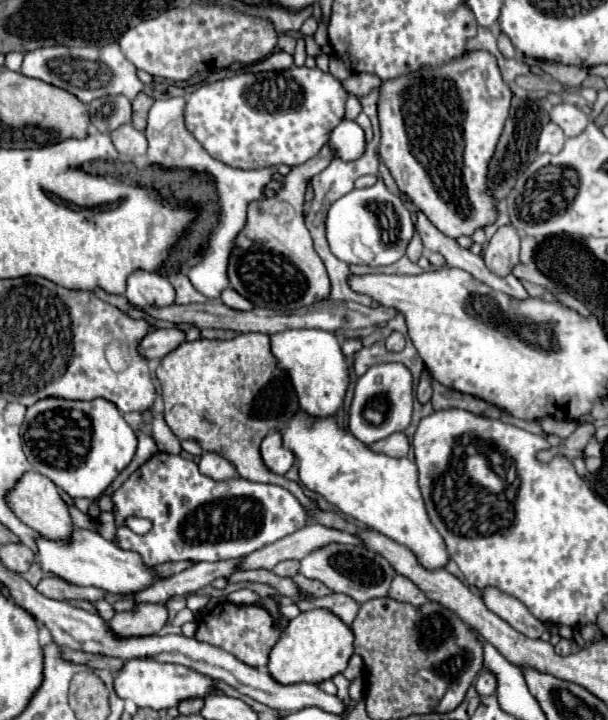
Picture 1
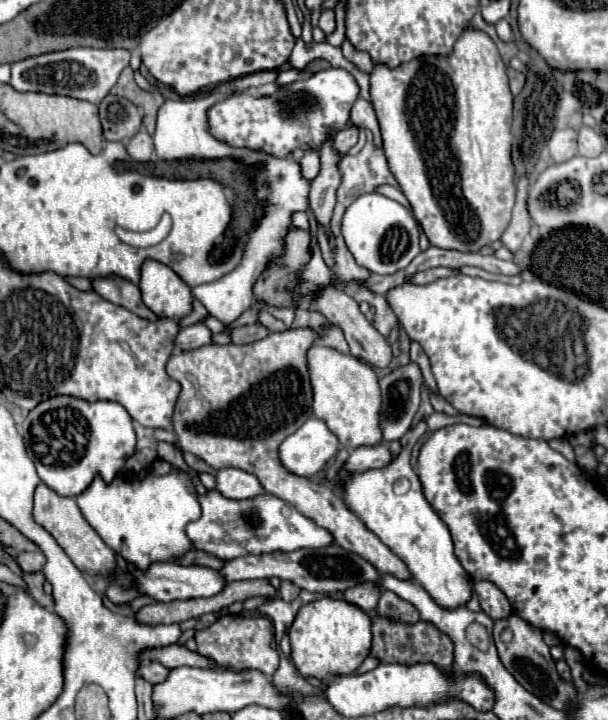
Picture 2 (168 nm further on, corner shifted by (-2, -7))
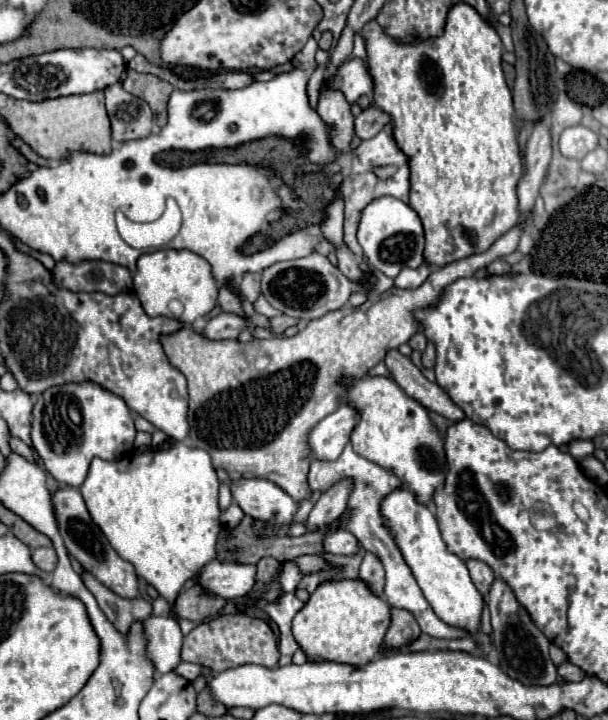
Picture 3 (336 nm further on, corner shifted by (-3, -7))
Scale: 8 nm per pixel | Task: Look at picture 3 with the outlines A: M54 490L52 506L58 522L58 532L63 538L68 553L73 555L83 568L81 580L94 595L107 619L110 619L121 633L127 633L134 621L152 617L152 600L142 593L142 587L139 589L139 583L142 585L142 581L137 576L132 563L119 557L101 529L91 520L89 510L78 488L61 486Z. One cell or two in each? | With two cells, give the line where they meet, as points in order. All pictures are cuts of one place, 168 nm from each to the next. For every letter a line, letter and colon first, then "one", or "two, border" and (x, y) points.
A: two, border (83, 570), (90, 572), (108, 588), (124, 598), (133, 598), (141, 593)

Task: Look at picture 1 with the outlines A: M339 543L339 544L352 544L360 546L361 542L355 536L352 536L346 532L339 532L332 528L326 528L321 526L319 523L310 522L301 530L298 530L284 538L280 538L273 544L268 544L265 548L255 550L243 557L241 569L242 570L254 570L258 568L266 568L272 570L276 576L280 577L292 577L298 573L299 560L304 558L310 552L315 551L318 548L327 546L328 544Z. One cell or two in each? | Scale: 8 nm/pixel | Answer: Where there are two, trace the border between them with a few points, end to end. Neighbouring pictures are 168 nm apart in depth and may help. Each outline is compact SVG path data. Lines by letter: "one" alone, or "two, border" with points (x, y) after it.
A: two, border (298, 561), (284, 559), (271, 569)

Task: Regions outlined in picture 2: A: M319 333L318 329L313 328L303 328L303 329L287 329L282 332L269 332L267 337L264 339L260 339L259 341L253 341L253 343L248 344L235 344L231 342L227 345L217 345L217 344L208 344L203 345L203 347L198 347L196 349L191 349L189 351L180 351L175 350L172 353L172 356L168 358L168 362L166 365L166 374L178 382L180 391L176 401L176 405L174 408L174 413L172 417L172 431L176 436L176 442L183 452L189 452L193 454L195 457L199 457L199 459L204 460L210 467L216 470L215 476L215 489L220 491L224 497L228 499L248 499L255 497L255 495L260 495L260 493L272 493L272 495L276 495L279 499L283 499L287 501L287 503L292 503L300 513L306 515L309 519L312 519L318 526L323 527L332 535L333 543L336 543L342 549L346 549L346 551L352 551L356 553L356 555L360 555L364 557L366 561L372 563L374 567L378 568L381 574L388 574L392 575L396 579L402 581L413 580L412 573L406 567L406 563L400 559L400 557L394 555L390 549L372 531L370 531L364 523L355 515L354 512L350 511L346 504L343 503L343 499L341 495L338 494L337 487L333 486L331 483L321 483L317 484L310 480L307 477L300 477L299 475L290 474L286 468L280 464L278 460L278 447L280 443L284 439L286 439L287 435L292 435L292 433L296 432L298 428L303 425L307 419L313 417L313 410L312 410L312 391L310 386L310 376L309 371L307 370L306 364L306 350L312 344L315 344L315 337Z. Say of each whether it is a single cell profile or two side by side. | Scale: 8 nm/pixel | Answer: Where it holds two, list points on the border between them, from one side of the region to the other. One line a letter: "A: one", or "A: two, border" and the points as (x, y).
A: two, border (216, 470), (225, 466), (234, 466), (251, 472), (264, 491)

